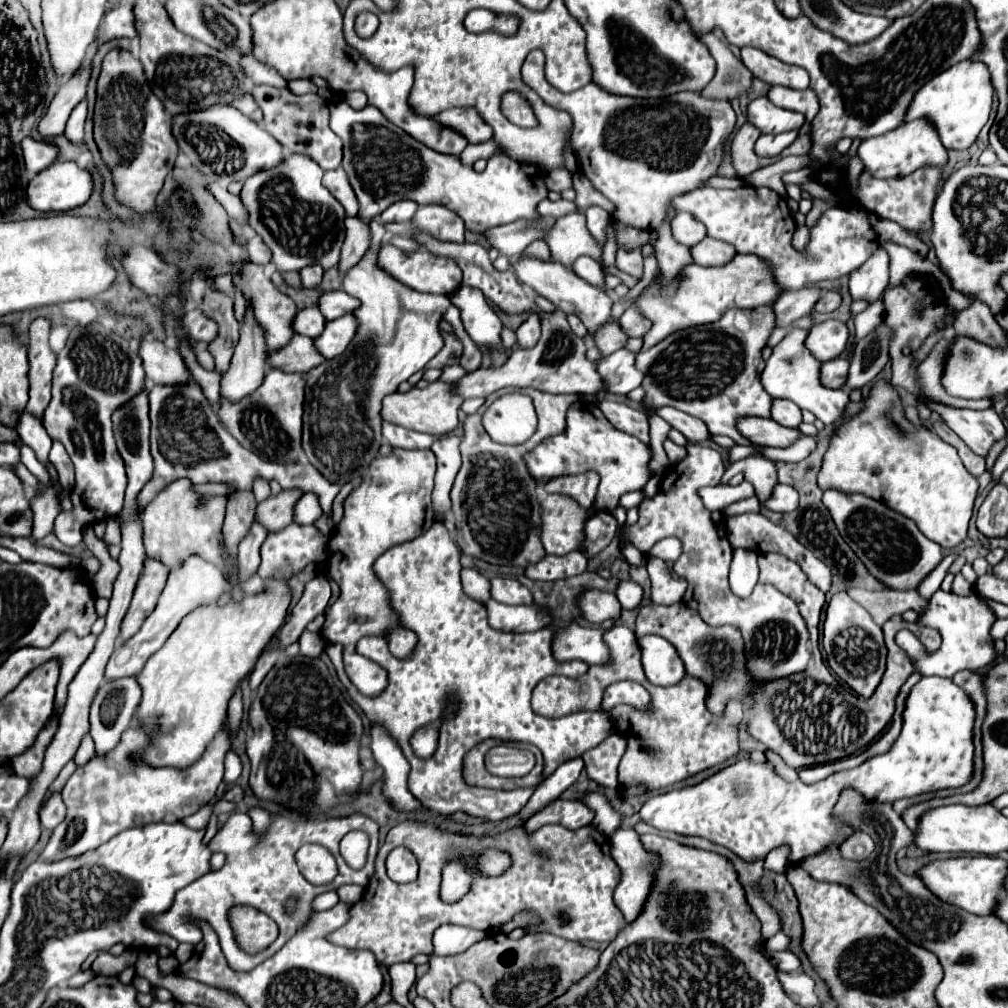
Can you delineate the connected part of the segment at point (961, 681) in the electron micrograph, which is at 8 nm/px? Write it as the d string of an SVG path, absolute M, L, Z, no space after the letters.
M966 669L966 671L958 671L958 675L954 675L952 681L956 685L960 685L972 697L976 711L986 715L986 685L984 685L986 675L980 675L980 673Z

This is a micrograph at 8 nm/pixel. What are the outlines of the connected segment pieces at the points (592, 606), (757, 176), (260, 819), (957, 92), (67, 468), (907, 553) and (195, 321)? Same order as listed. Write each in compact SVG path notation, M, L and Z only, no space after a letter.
M590 589L586 591L580 601L578 601L582 615L592 621L592 623L604 623L606 619L618 619L620 617L620 601L616 599L614 593L606 593L606 591L596 591Z
M784 157L778 159L776 163L758 169L756 173L752 173L750 177L746 177L746 183L754 185L754 187L770 187L774 189L779 195L785 197L786 190L781 190L781 177L786 171L798 171L804 167L810 167L810 157Z
M252 809L252 811L250 811L250 817L252 817L252 821L254 821L254 831L256 831L258 835L266 833L266 829L270 827L270 817L268 817L268 813L266 813L264 809Z
M966 59L948 71L942 71L938 77L932 77L922 89L918 89L914 101L910 101L910 111L906 111L904 123L924 117L938 129L940 141L946 149L968 149L988 121L992 97L994 89L990 85L988 67Z
M53 441L48 458L57 470L61 487L66 490L72 489L75 483L74 468L64 446L59 441Z
M826 491L822 501L830 511L842 539L850 545L866 569L878 581L884 581L884 585L890 589L916 591L922 579L944 559L942 547L926 539L912 519L888 509L876 499L868 499L864 495L848 495L842 491Z
M188 309L184 319L182 319L186 331L188 331L188 337L192 339L198 339L198 341L204 341L204 343L210 343L210 339L214 339L218 335L218 325L214 319L206 317L202 313L202 309Z

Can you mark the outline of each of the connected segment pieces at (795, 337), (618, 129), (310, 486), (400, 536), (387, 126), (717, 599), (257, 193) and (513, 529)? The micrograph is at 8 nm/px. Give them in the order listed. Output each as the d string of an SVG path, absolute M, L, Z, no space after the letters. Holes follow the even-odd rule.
M794 327L788 331L788 335L772 349L770 359L766 361L766 367L760 375L760 381L764 389L774 397L774 399L790 399L794 401L800 409L812 411L824 425L836 423L842 413L848 399L848 389L828 389L820 383L820 361L806 349L806 333L808 329Z
M532 51L522 67L522 81L534 89L547 104L568 111L574 119L574 149L580 155L582 169L592 177L592 183L616 203L616 221L634 225L638 229L656 231L668 215L670 201L676 195L688 193L706 185L718 175L724 155L724 143L736 125L736 113L728 101L710 101L700 93L684 91L662 99L634 99L602 91L590 83L574 93L562 93L551 86L544 75L545 56L542 51Z
M190 381L190 385L154 385L150 391L150 421L150 451L154 457L154 475L146 483L146 489L142 489L142 493L138 495L138 515L162 489L182 477L190 479L192 485L226 483L234 491L252 491L254 477L262 477L264 481L278 481L282 489L302 489L302 493L316 493L320 497L324 515L330 513L332 499L340 491L338 485L326 481L312 465L268 463L238 445L238 441L218 419L216 411L208 403L202 387L196 381ZM166 457L172 457L172 463Z
M394 449L392 455L376 457L370 463L368 473L362 477L358 487L352 489L352 493L344 501L344 519L340 521L340 525L336 525L336 533L330 543L334 549L330 551L328 557L326 575L320 573L310 583L306 583L300 601L292 609L292 617L280 629L282 651L296 641L296 631L300 637L304 627L314 617L322 615L328 605L322 637L326 641L342 643L346 647L346 675L360 689L360 693L368 697L374 697L380 691L384 691L388 681L386 671L374 661L368 661L362 655L358 655L354 651L356 641L367 635L385 634L390 644L390 653L396 657L406 657L412 653L416 645L416 635L414 631L400 627L398 615L390 605L390 593L376 577L372 565L384 551L388 551L398 543L418 537L426 526L430 527L436 521L430 499L432 493L430 481L434 481L435 471L436 457L430 449L426 449L426 453L420 449L414 451ZM338 549L342 549L344 555L338 555ZM330 587L332 587L332 599L330 599Z
M332 103L330 105L330 129L344 141L344 161L342 167L348 173L350 185L358 197L360 211L358 217L364 223L370 223L376 219L388 205L400 199L416 201L418 205L430 205L440 203L448 209L454 209L464 221L470 231L486 231L490 227L498 227L502 223L512 223L518 219L536 219L536 206L538 201L547 197L548 190L545 186L545 177L548 175L546 169L538 169L520 161L510 159L504 153L496 153L488 159L488 167L482 173L476 173L472 167L462 165L458 157L454 155L442 155L432 149L428 149L424 143L416 141L396 125L392 125L378 109L364 107L362 111L354 111L348 103Z
M688 443L686 451L688 451L686 459L682 459L680 463L667 470L668 473L663 477L662 487L656 497L645 499L639 505L638 521L630 527L624 527L624 541L638 547L642 553L648 553L654 547L654 543L658 543L664 537L678 537L682 541L684 551L682 551L682 557L676 561L676 573L688 581L688 591L684 595L686 605L692 609L698 609L700 617L708 625L736 625L736 627L740 627L742 637L744 637L744 651L748 657L748 669L756 681L780 679L780 677L788 677L792 673L804 671L810 661L810 651L808 651L808 629L806 629L806 623L798 611L798 605L790 597L780 593L774 585L756 585L754 593L748 599L740 599L734 593L730 593L726 577L728 577L728 569L730 569L732 547L730 547L728 539L724 537L726 531L722 525L722 517L716 519L718 515L714 513L714 521L712 521L712 511L708 511L704 507L704 503L698 495L700 487L720 483L722 475L726 471L723 458L720 457L720 453L716 449L704 447L700 443Z
M290 153L284 157L282 165L274 169L262 169L262 173L254 173L242 185L240 199L244 209L248 211L248 225L262 237L262 241L272 251L272 265L278 273L286 271L302 271L310 265L320 265L324 271L330 267L338 267L340 249L344 243L344 209L338 201L334 201L332 193L322 185L322 169L310 157L300 153Z
M506 389L486 397L486 403L478 413L468 415L464 421L464 435L460 443L462 467L456 475L452 497L452 513L456 517L456 541L462 547L464 555L482 559L494 565L512 565L526 567L542 561L546 555L540 541L540 505L536 501L536 481L530 477L524 465L524 453L532 451L546 435L556 435L566 427L566 409L578 401L576 394L552 395L538 389L520 389L532 397L538 413L538 429L522 445L498 445L482 427L482 413L498 397L508 393Z

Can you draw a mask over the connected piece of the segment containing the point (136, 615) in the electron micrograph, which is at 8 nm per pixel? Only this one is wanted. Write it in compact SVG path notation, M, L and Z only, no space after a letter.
M146 557L144 571L142 571L140 581L138 581L136 591L134 591L132 605L130 605L124 621L122 621L122 627L120 627L120 637L124 641L128 637L132 637L142 627L146 613L150 613L150 609L154 609L154 605L158 603L158 597L166 585L168 573L170 573L170 569L164 567L160 561Z

